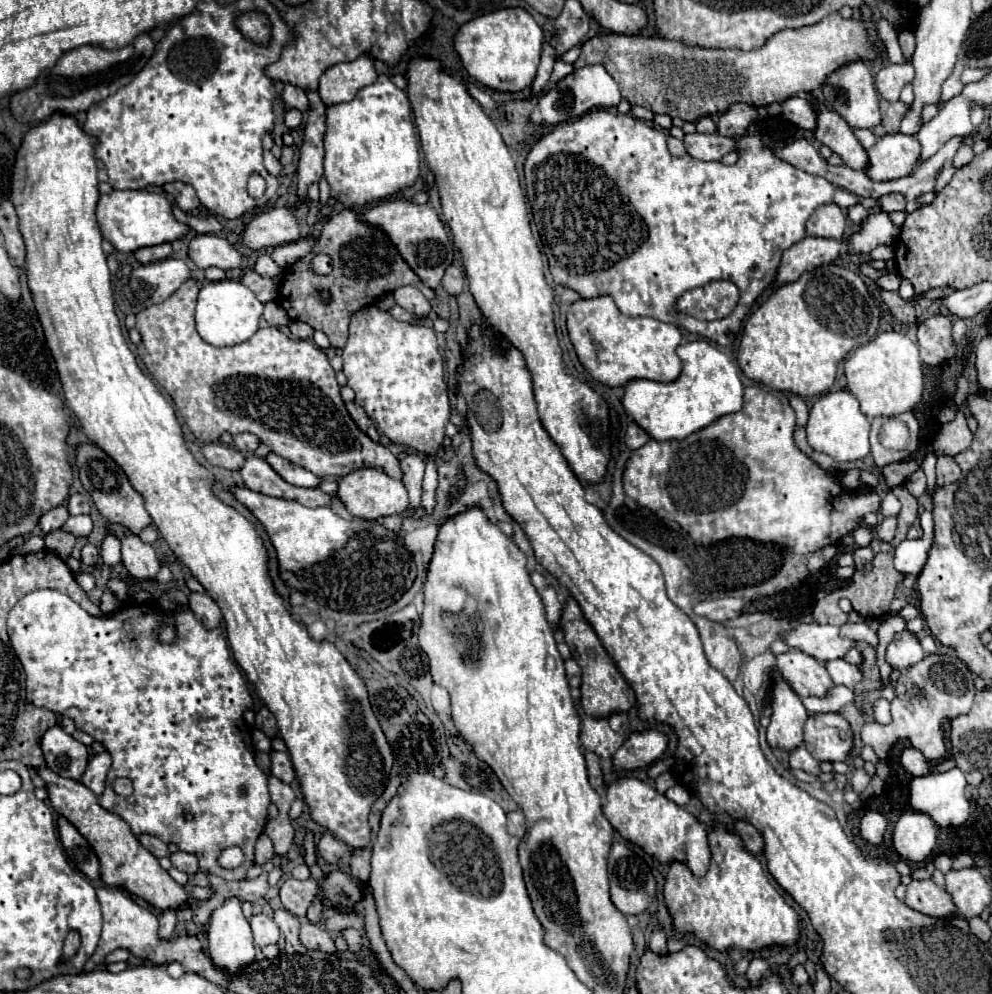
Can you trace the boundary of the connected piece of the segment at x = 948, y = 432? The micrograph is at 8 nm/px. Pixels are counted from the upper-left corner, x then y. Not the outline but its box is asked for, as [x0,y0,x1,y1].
[933,406,973,456]

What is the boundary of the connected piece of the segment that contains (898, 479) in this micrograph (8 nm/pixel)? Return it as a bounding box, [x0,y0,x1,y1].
[881,462,919,488]

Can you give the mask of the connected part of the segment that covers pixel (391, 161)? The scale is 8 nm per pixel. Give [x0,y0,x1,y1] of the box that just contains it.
[325,76,419,208]

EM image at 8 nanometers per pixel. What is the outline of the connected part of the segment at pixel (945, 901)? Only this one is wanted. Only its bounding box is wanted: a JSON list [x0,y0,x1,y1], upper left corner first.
[905,880,957,918]

